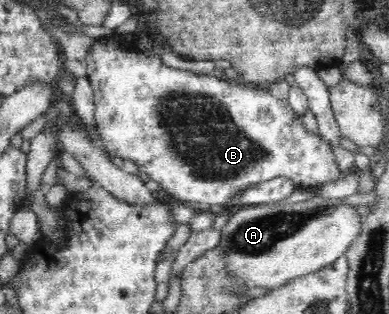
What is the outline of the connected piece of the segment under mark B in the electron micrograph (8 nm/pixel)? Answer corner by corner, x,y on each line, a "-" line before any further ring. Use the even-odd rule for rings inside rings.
113,35
108,38
95,39
93,49
86,57
87,75
90,77
89,80
91,80
94,91
94,127
100,135
102,147
110,155
134,161
140,171
147,173
151,180
160,184
161,190
165,190
166,196
170,196
175,202
189,204
197,202
231,207
236,202
236,197
250,189
250,186
257,186
259,183
269,181
269,179
277,176
287,176
293,179
297,189
302,190
321,187
321,185
335,181
342,176
331,146
321,138
321,134
315,135
313,131
309,131
303,125
301,115
295,113
293,106
289,104
289,100
273,97
270,89
265,89
265,87
253,87
247,83
231,85
229,81
223,81
223,79
213,77
213,75
197,75
189,69
165,67
158,56
145,55
144,52
140,52
135,47
127,49
128,44
125,40
120,40

